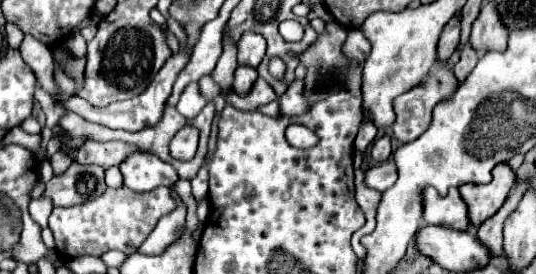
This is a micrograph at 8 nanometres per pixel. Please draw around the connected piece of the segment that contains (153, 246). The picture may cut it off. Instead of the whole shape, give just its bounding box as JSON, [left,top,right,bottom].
[140,188,186,256]

